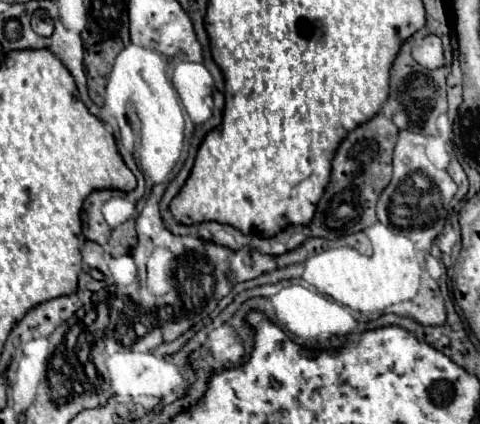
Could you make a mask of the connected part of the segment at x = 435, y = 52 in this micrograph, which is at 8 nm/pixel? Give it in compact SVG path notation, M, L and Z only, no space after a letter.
M429 35L423 39L423 43L419 47L413 47L413 59L427 67L427 69L439 69L445 65L445 57L443 57L443 45L441 39L437 35Z

